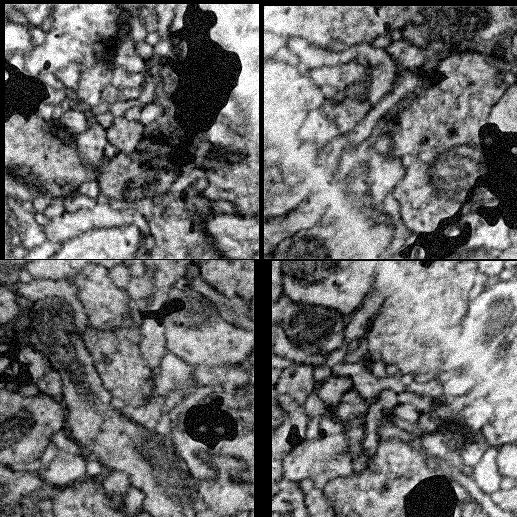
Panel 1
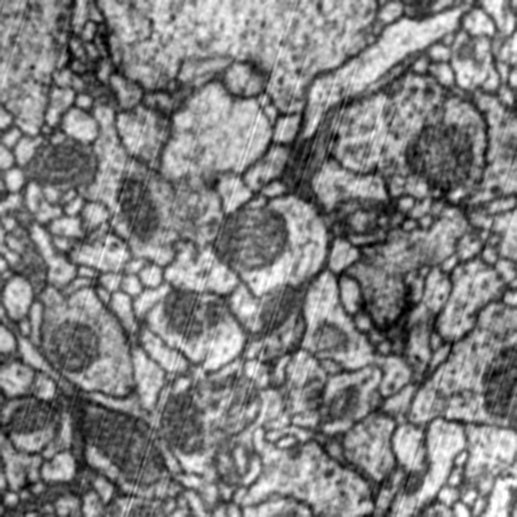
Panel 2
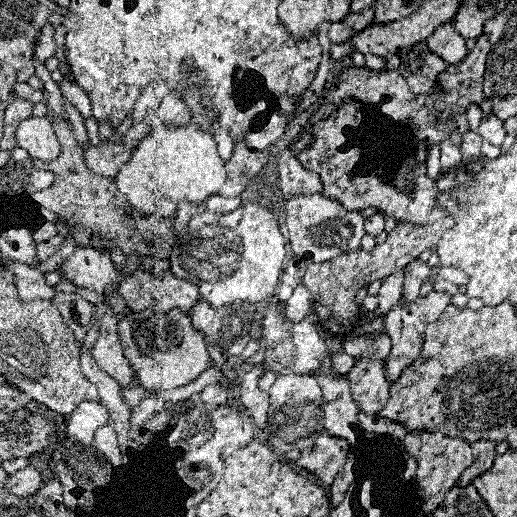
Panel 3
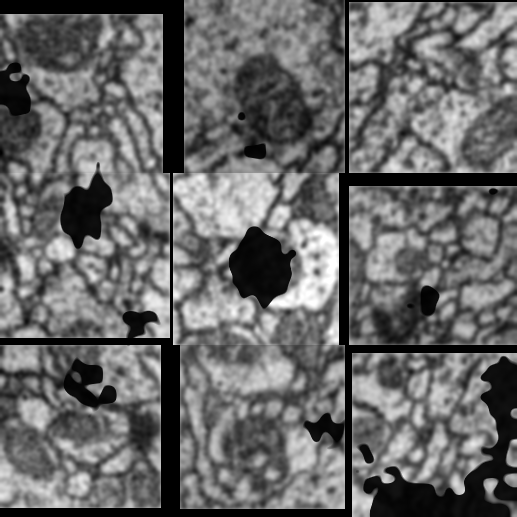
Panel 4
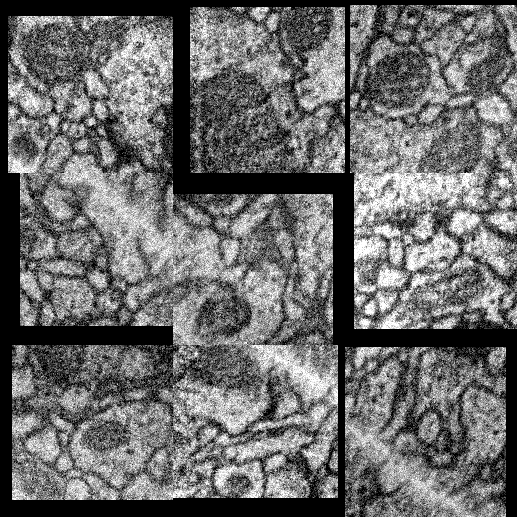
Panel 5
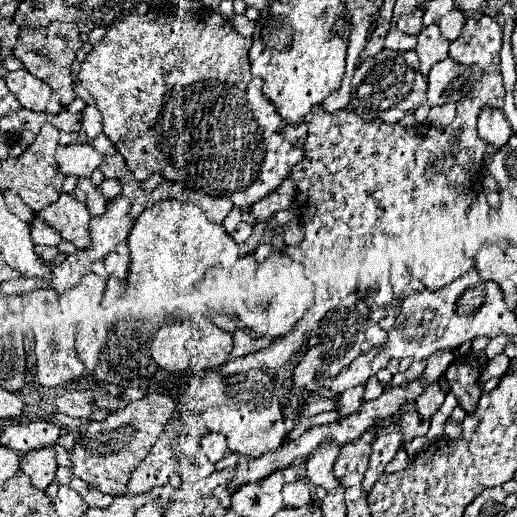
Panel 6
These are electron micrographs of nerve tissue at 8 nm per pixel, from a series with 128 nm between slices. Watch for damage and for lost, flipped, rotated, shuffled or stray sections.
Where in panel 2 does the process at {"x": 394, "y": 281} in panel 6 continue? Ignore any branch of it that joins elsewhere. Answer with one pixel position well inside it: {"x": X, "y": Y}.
{"x": 423, "y": 207}

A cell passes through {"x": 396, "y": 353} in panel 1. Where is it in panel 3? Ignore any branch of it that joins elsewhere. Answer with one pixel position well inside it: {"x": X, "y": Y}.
{"x": 334, "y": 284}

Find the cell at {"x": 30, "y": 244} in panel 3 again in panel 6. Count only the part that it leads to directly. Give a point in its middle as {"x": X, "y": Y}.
{"x": 93, "y": 336}

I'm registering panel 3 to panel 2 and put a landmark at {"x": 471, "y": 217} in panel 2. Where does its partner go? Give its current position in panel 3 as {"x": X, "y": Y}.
{"x": 428, "y": 230}

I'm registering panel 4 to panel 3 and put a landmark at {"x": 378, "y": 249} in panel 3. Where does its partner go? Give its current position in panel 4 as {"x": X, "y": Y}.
{"x": 445, "y": 271}

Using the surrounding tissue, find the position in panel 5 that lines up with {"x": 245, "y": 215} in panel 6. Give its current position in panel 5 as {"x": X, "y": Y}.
{"x": 234, "y": 230}

